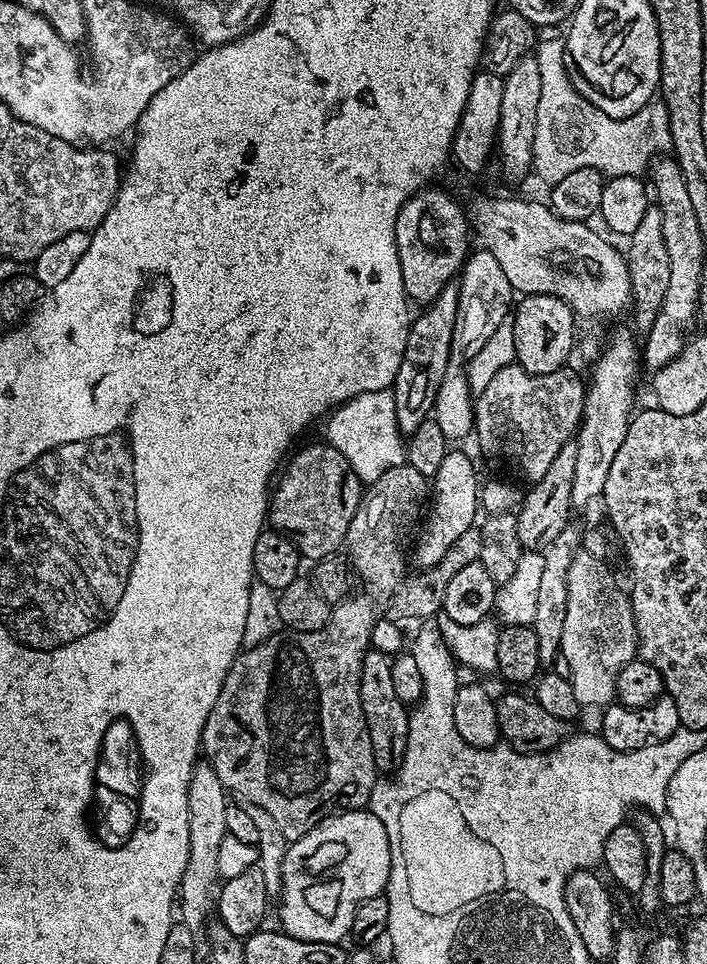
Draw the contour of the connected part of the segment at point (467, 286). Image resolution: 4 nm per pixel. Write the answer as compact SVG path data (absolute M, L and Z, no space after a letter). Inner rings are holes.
M483 250L473 251L465 259L464 267L458 276L460 293L458 294L458 318L454 322L454 338L450 342L449 373L444 377L442 386L436 395L436 406L434 419L438 426L442 426L442 434L449 438L464 436L473 431L474 428L474 393L468 385L468 378L464 371L469 362L494 338L494 330L502 318L510 315L510 309L514 304L514 293L510 282L506 282L506 273L494 254ZM513 299L513 300L512 300ZM509 307L509 308L508 308Z

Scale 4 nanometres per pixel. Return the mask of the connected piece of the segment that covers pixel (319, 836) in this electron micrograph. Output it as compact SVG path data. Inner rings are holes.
M341 810L334 816L327 816L318 826L314 826L302 838L291 841L288 845L286 862L282 866L282 886L278 903L280 903L280 924L279 927L296 940L305 940L315 944L340 944L341 941L351 933L354 922L354 910L366 902L366 898L374 898L381 895L387 889L390 878L390 838L386 834L386 826L370 810Z

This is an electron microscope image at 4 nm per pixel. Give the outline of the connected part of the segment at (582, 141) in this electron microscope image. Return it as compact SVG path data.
M548 36L535 45L534 55L538 62L538 70L542 73L542 95L538 102L538 130L534 130L534 158L532 159L532 172L540 180L545 180L548 186L557 184L566 174L570 174L579 168L595 168L605 177L613 176L639 176L643 177L649 171L649 165L657 158L658 154L664 154L672 147L672 135L670 134L670 118L668 107L662 102L649 102L642 106L634 114L619 120L610 118L597 108L591 99L576 93L574 85L568 81L564 73L566 64L566 44L563 39L556 36Z

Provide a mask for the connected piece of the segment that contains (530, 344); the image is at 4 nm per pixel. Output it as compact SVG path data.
M550 294L524 296L521 301L521 304L519 301L515 305L511 313L514 322L516 363L522 366L522 370L535 376L557 372L569 363L568 355L574 352L576 327L578 327L576 315L572 313L571 306L565 300Z

